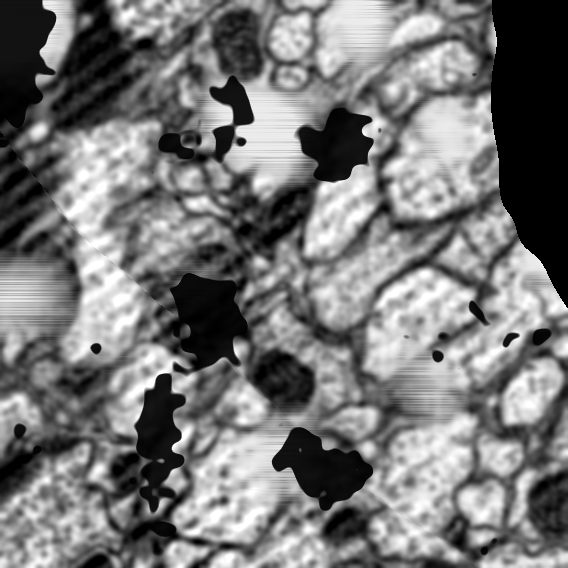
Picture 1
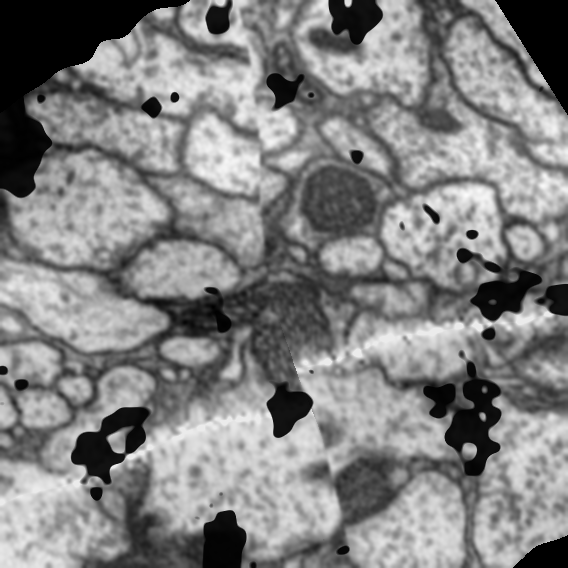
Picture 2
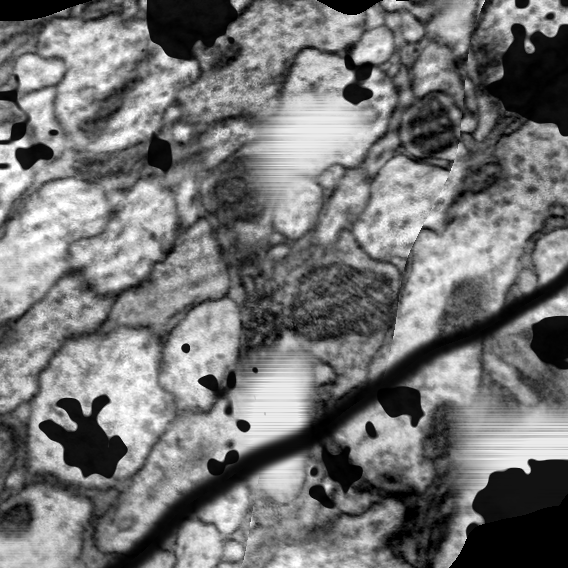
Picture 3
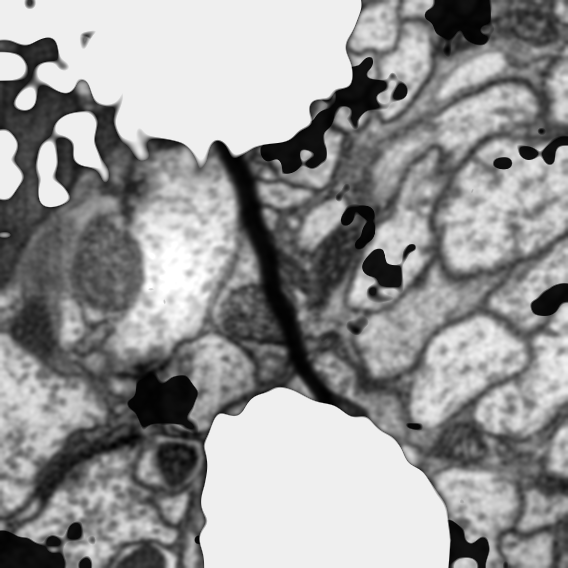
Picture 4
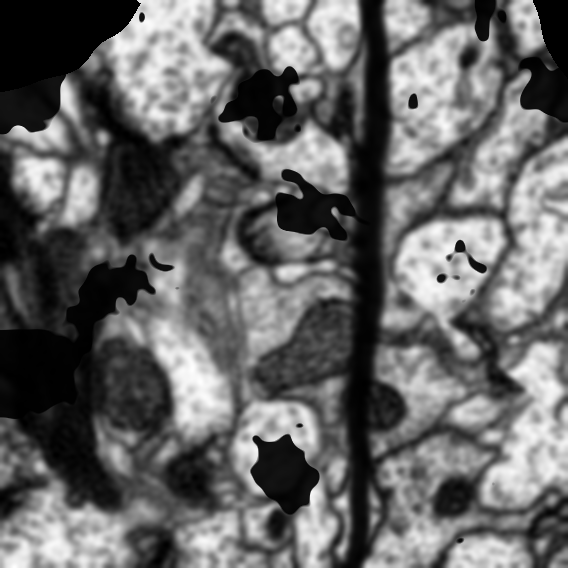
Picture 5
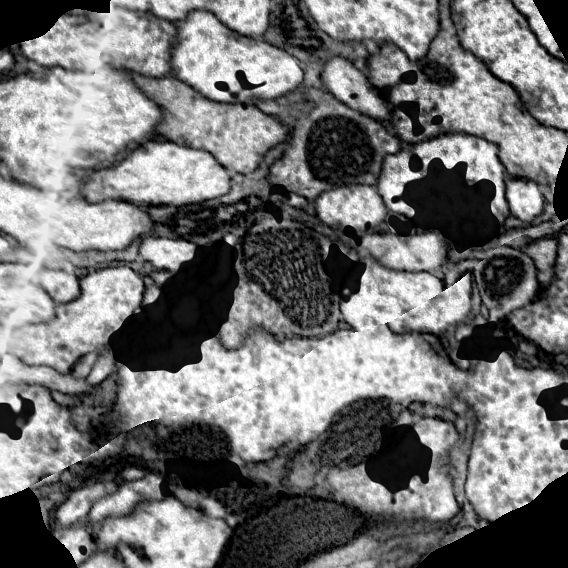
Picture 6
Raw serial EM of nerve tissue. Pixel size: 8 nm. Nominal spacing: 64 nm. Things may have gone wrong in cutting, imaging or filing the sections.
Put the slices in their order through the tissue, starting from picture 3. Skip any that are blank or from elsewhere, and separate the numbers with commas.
3, 2, 6, 4, 1, 5

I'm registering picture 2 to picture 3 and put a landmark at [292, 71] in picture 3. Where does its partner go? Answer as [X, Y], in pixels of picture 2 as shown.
[469, 188]

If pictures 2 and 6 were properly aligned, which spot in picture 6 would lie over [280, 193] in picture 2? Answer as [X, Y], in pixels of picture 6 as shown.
[286, 142]

